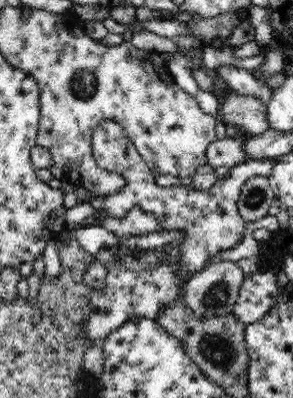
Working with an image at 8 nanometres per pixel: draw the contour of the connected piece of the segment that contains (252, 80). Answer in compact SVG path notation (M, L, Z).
M233 65L219 66L213 72L220 76L235 93L259 98L259 101L268 102L272 95L272 88L259 82L252 71L238 68Z

